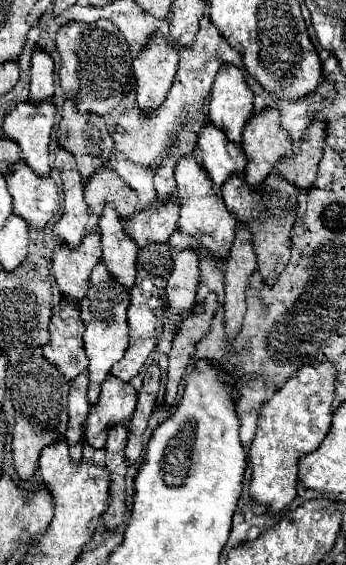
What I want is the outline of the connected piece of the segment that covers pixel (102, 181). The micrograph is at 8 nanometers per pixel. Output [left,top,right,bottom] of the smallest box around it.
[85,169,123,219]

